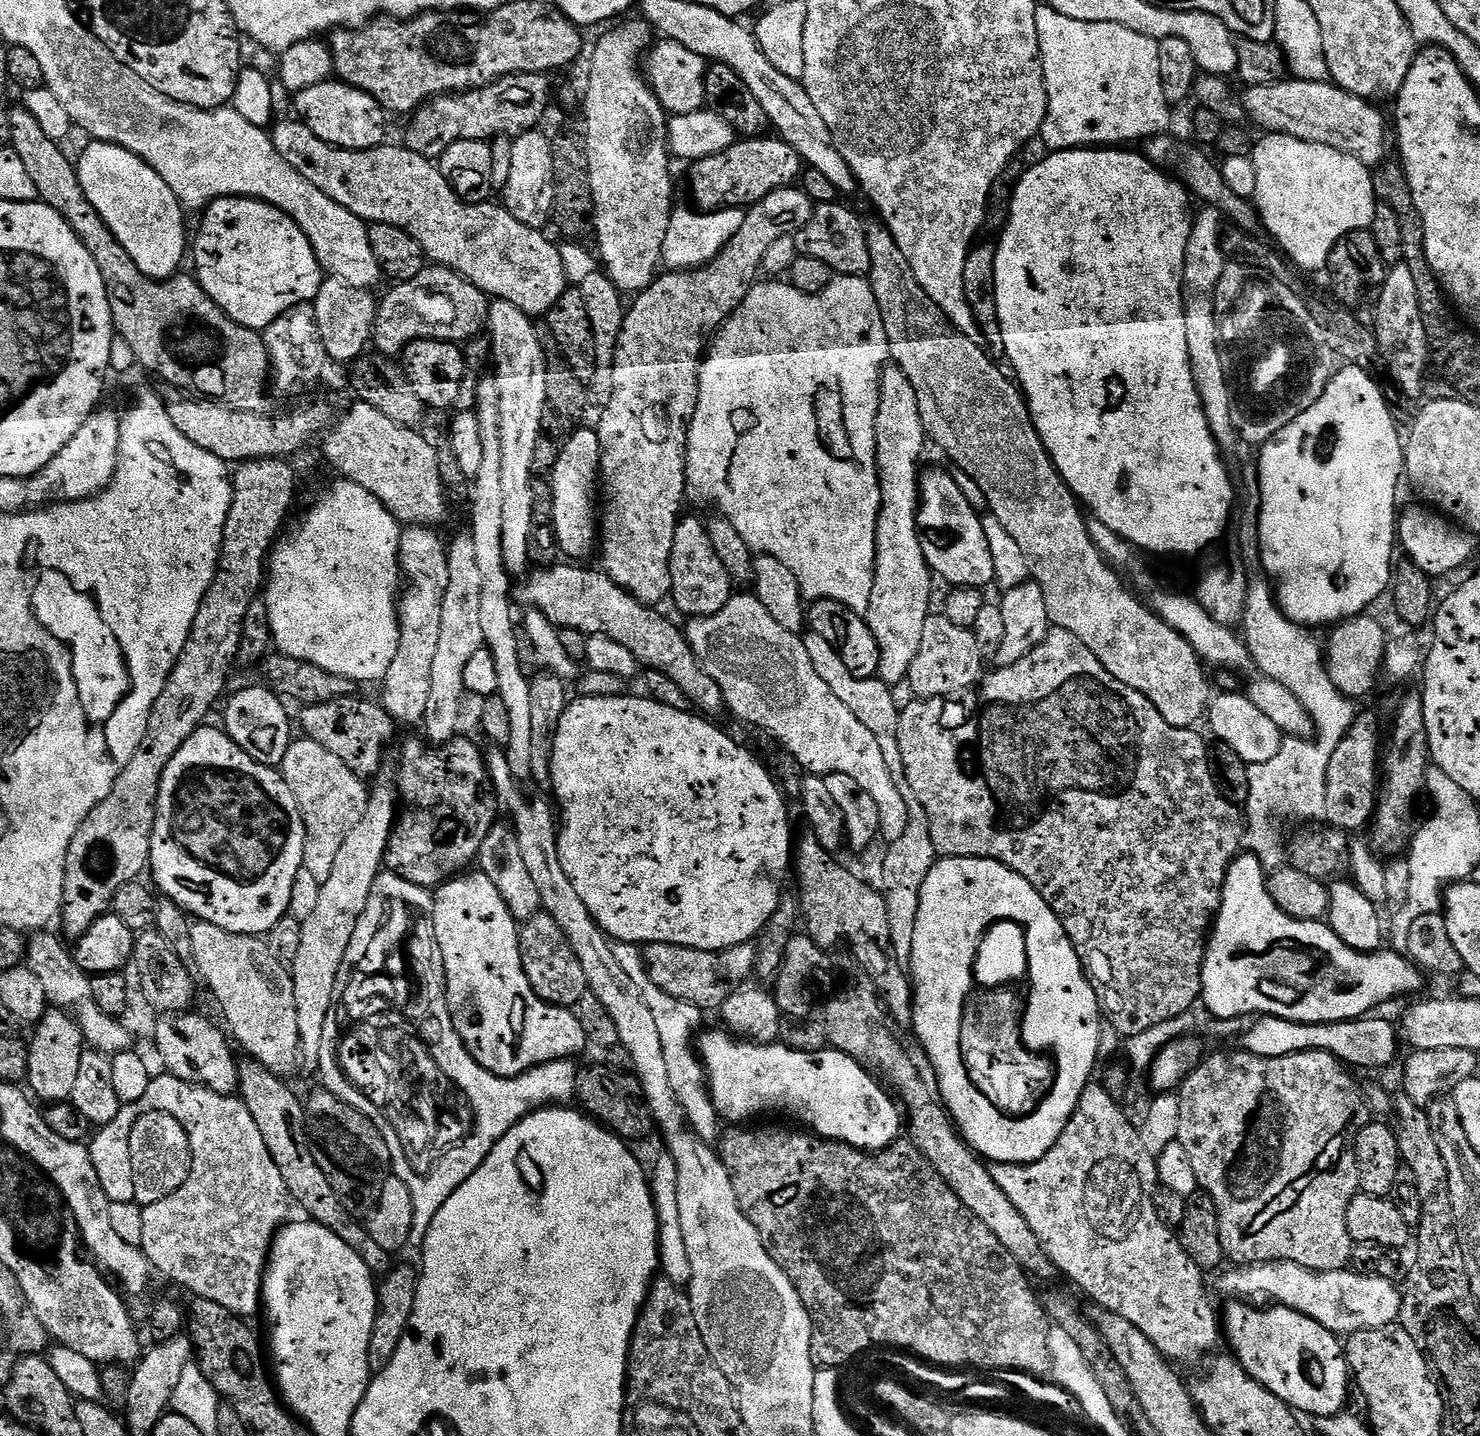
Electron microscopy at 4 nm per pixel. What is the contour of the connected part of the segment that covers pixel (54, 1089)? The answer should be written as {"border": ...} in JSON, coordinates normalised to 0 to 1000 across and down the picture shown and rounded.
{"border":[[[37,701],[33,701],[30,705],[27,712],[24,714],[22,721],[22,727],[18,728],[19,731],[19,751],[18,753],[18,757],[20,758],[21,763],[26,765],[30,766],[30,769],[42,769],[48,767],[50,762],[50,756],[53,751],[53,742],[55,742],[55,734],[58,731],[57,726],[57,721],[55,717],[51,713],[51,709],[47,705],[44,705],[43,702]]]}

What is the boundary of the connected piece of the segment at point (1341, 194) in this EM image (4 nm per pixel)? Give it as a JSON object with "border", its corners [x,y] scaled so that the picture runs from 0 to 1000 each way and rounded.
{"border":[[[854,93],[848,98],[845,107],[847,113],[847,122],[849,124],[847,144],[851,151],[853,161],[860,164],[861,172],[879,190],[894,190],[901,171],[907,164],[913,162],[921,162],[926,159],[928,155],[928,146],[931,141],[930,133],[927,129],[927,120],[925,115],[918,113],[907,104],[893,102],[888,99],[880,99],[869,93]]]}

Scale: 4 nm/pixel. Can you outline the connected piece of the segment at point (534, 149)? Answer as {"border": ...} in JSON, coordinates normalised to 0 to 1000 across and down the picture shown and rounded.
{"border":[[[367,91],[354,92],[346,97],[345,107],[345,124],[339,132],[340,144],[350,155],[359,159],[367,159],[374,148],[376,132],[374,128],[374,107],[373,97],[367,95]]]}

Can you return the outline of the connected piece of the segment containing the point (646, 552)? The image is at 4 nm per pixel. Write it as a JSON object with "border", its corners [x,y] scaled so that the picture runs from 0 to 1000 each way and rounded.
{"border":[[[541,130],[523,132],[523,135],[515,138],[515,141],[507,143],[503,148],[503,154],[501,155],[501,157],[499,157],[496,166],[493,166],[493,169],[491,169],[491,171],[479,184],[476,184],[474,187],[468,187],[467,188],[451,188],[448,191],[444,192],[443,194],[441,196],[441,198],[428,208],[430,210],[428,210],[427,215],[425,214],[422,217],[419,233],[415,237],[416,242],[417,242],[416,249],[414,249],[414,256],[412,256],[412,260],[414,263],[414,276],[412,279],[412,281],[409,282],[405,288],[406,290],[405,295],[404,295],[404,300],[405,302],[405,327],[404,331],[407,335],[407,343],[408,340],[408,357],[407,354],[407,375],[404,379],[404,384],[408,386],[407,398],[416,407],[422,409],[428,416],[431,416],[431,419],[439,422],[446,422],[448,418],[451,419],[454,414],[453,386],[455,383],[455,369],[457,368],[457,361],[460,359],[459,353],[464,351],[465,301],[468,298],[468,292],[470,288],[470,281],[472,280],[472,274],[473,274],[473,254],[477,247],[477,243],[479,242],[480,237],[486,231],[488,226],[489,226],[490,223],[505,207],[505,203],[508,201],[508,198],[511,197],[512,190],[515,187],[515,180],[518,178],[518,173],[520,172],[520,169],[524,169],[526,166],[541,162],[542,157],[545,157],[545,155],[547,155],[549,144],[550,141],[548,138],[545,136]]]}

